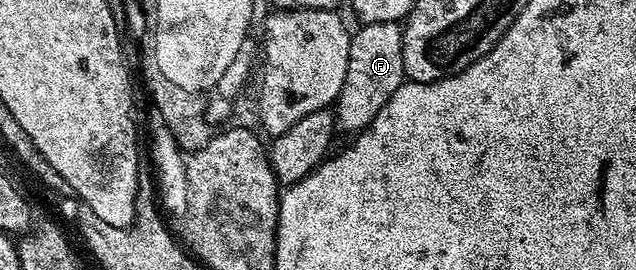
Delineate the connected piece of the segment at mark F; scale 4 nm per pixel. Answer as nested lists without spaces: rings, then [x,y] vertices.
[[[371,22],[361,24],[358,29],[349,37],[347,78],[335,101],[336,127],[350,134],[368,128],[391,94],[395,94],[398,86],[407,80],[403,66],[402,25],[398,22]]]

